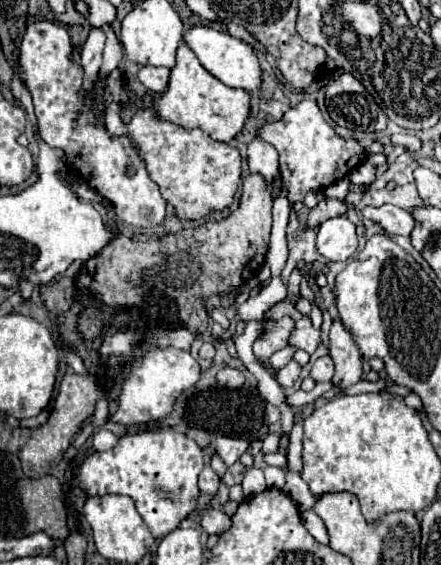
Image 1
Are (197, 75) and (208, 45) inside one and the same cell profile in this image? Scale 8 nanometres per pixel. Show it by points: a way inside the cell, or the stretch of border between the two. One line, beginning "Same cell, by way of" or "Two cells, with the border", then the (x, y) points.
Two cells, with the border (183, 42), (194, 51), (200, 63), (216, 79), (222, 81), (224, 85), (228, 85), (228, 87), (244, 89), (244, 91), (252, 95)

